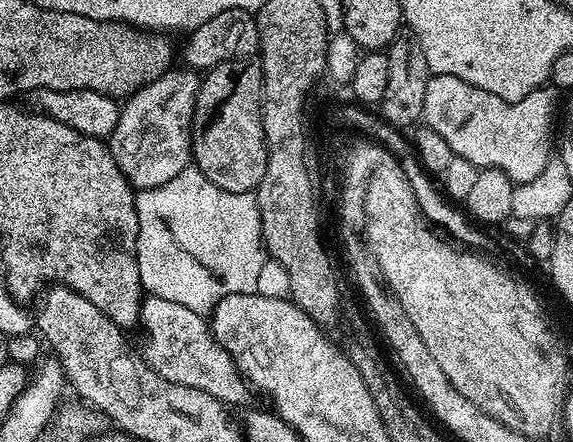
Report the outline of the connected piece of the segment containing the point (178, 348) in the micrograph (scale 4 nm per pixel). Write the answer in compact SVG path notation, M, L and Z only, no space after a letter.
M146 296L142 299L140 326L146 329L146 343L140 346L140 353L164 380L200 388L230 408L249 400L251 387L236 368L230 353L215 340L210 323L203 315L192 312L192 308L184 308L184 304Z

